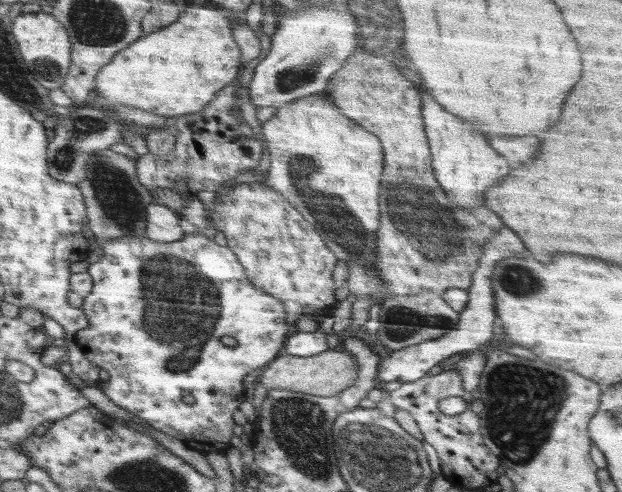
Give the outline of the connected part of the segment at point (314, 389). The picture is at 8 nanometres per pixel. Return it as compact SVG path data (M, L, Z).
M328 349L323 353L309 357L276 356L261 370L258 383L264 385L267 390L285 389L316 396L335 396L337 392L351 386L355 382L357 374L359 373L356 361L349 352Z

